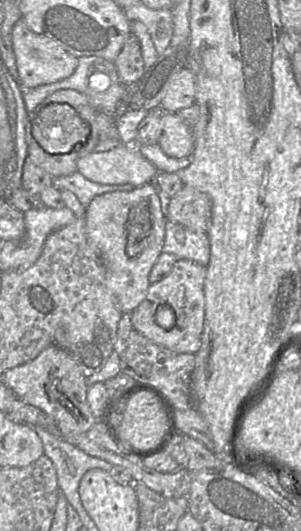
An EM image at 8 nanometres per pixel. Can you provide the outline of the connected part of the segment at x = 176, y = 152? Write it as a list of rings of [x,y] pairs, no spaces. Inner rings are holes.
[[[163,111],[161,114],[162,133],[158,145],[169,157],[188,158],[194,150],[192,126],[183,121],[176,113]]]

